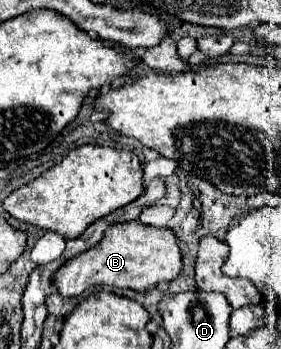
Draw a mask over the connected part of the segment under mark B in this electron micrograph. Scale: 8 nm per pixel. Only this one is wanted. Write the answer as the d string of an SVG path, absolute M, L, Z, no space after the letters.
M127 221L109 227L105 231L105 239L85 251L85 255L77 255L53 275L53 283L63 297L77 297L85 289L95 285L115 285L129 287L135 291L155 289L161 281L173 281L181 273L183 253L179 247L179 237L171 229L147 227L139 221Z

